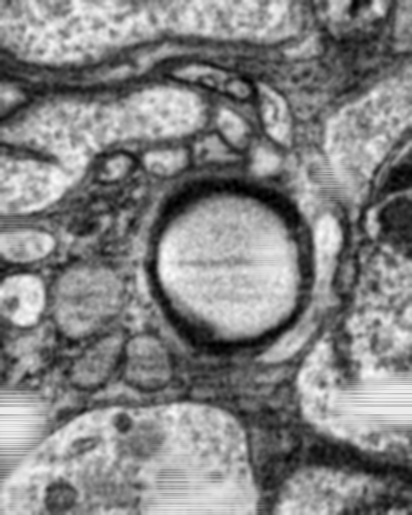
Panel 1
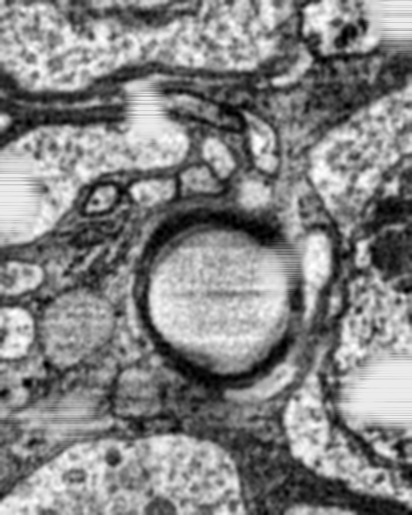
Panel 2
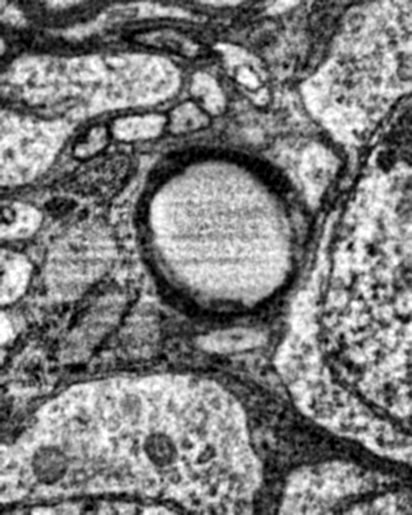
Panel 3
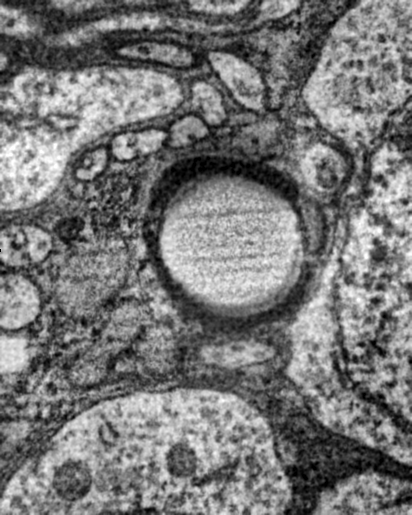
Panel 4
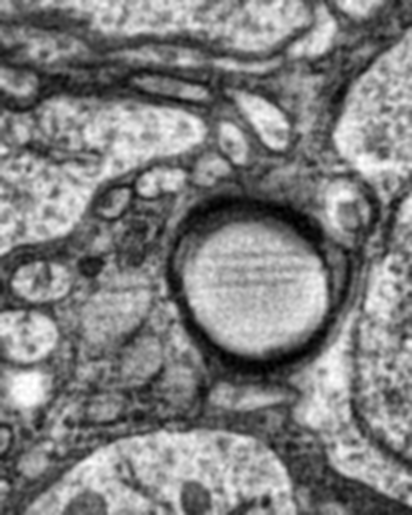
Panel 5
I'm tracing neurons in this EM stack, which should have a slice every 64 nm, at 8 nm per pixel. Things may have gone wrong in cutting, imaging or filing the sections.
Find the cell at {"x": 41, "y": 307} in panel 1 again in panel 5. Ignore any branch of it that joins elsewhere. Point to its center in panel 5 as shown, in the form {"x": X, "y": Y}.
{"x": 25, "y": 336}

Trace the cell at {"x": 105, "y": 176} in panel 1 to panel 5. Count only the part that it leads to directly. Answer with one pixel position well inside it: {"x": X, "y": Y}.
{"x": 112, "y": 204}

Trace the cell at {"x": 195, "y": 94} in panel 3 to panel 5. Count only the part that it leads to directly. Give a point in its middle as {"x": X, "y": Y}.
{"x": 231, "y": 141}

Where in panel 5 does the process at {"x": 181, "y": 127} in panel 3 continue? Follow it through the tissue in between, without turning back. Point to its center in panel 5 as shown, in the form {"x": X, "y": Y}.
{"x": 212, "y": 167}

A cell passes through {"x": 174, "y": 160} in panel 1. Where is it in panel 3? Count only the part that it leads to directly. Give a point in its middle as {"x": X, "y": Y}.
{"x": 151, "y": 127}

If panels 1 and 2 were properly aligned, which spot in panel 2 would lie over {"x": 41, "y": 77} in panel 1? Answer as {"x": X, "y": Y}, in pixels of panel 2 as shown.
{"x": 32, "y": 109}

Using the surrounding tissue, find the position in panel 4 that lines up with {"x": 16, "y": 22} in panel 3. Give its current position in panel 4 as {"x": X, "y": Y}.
{"x": 17, "y": 46}

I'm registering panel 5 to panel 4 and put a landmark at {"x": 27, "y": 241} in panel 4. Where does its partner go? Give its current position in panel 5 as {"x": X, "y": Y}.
{"x": 51, "y": 276}

